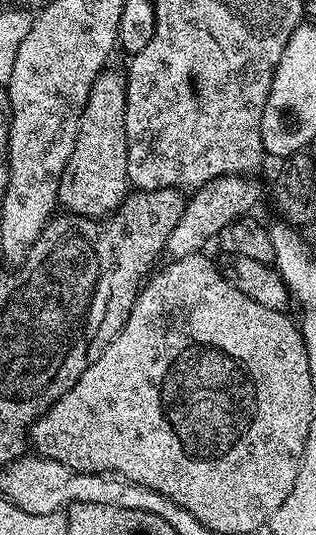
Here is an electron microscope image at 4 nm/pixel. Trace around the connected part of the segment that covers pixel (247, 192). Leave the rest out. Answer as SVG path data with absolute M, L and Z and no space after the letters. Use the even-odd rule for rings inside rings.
M222 175L209 181L204 187L198 188L195 195L183 204L181 221L169 233L166 254L172 260L180 259L186 255L193 255L204 250L207 242L218 240L221 229L229 225L234 219L250 216L251 211L259 203L259 183L255 177L241 175Z

